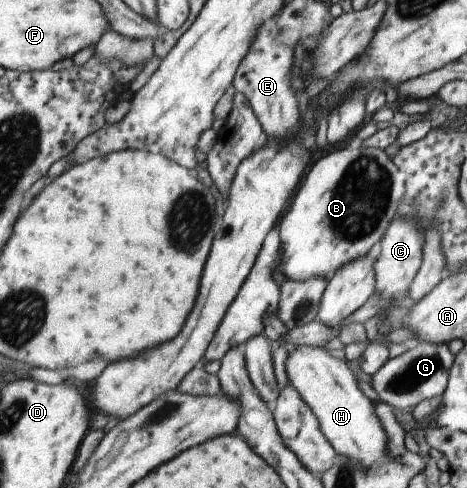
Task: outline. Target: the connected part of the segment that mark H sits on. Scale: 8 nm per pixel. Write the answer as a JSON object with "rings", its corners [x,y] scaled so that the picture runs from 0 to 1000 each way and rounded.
{"rings":[[[638,707],[617,717],[610,762],[617,783],[681,857],[692,891],[719,932],[754,939],[779,961],[803,961],[820,945],[831,930],[822,885],[807,865],[792,820],[771,801],[745,744],[728,725],[711,734],[700,715]]]}

